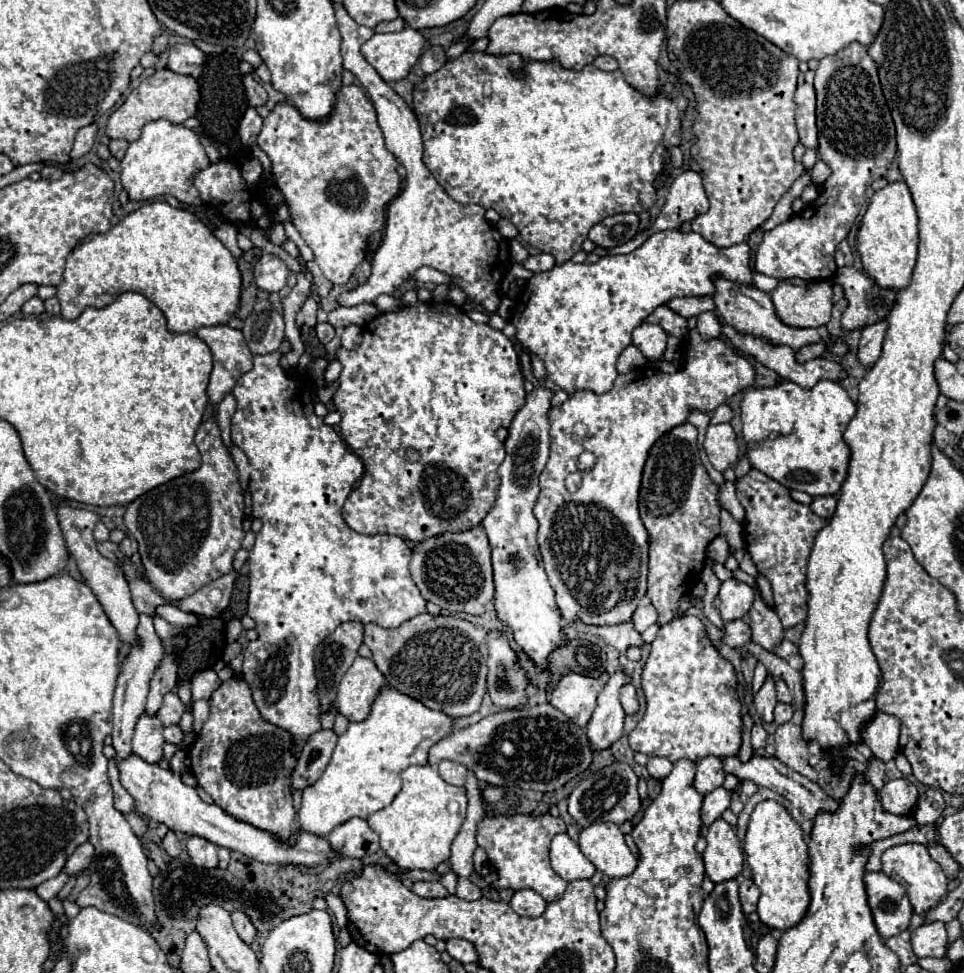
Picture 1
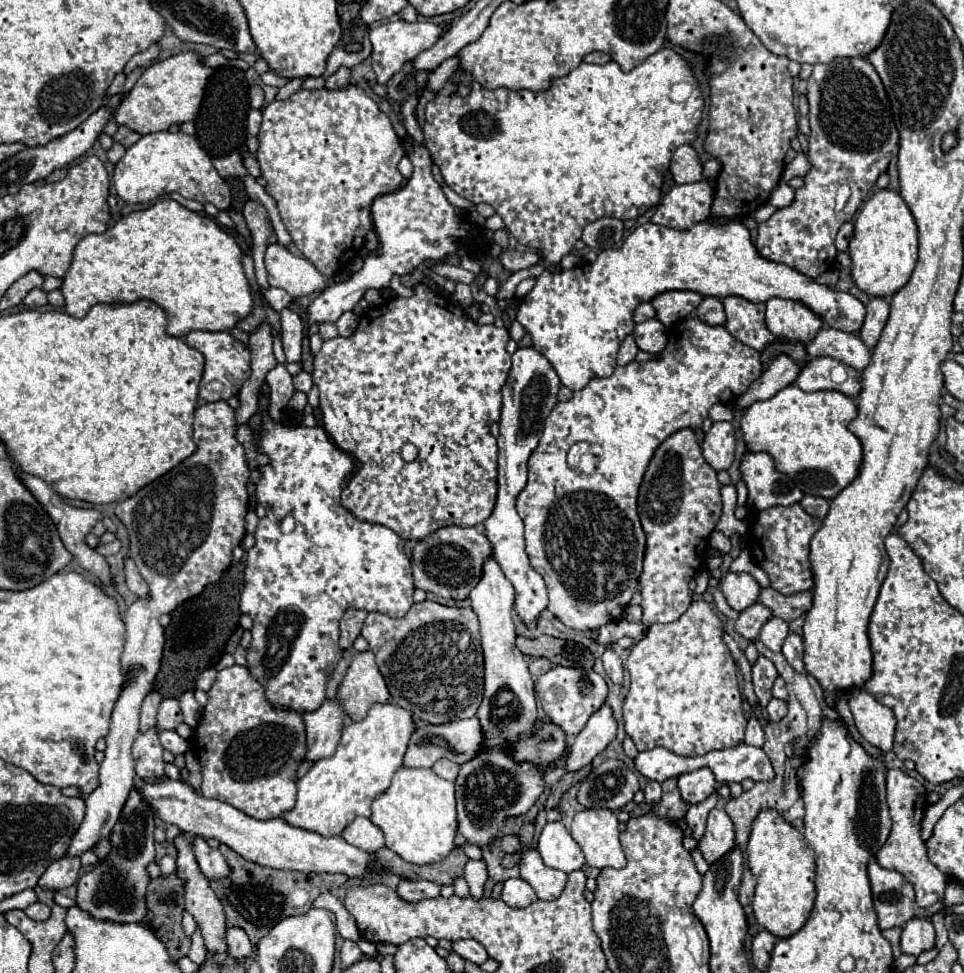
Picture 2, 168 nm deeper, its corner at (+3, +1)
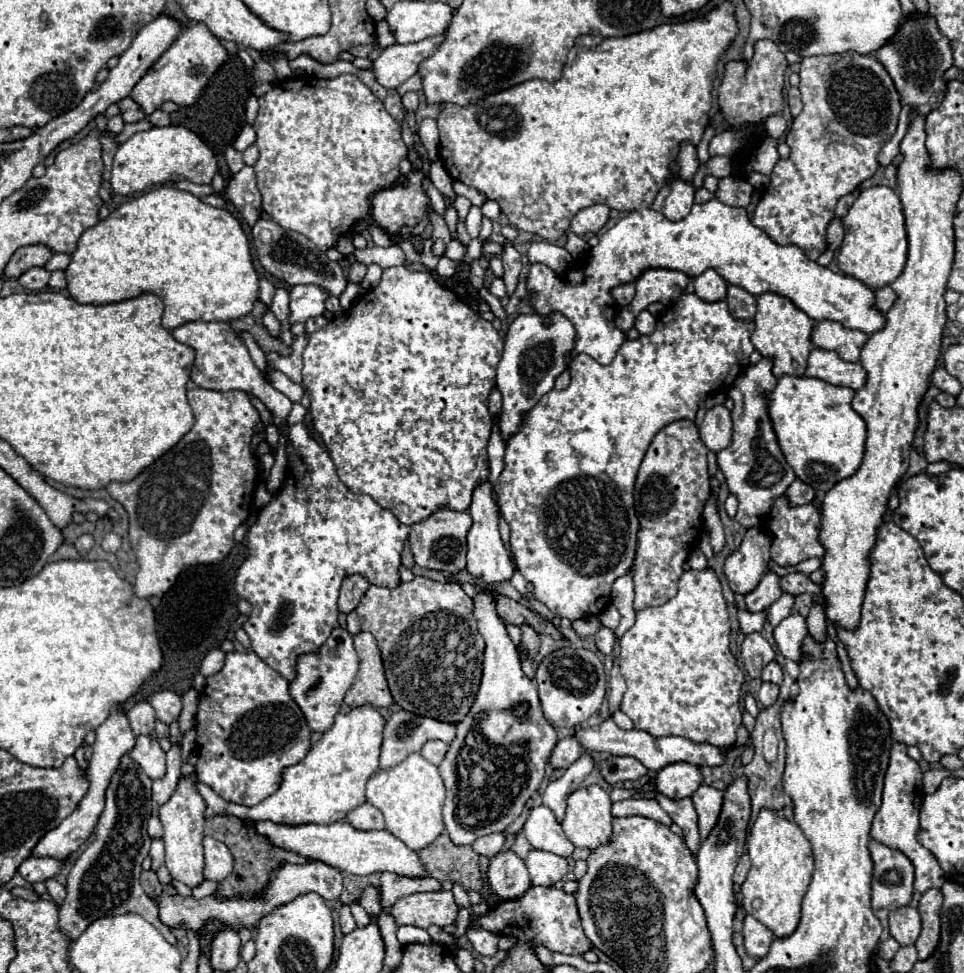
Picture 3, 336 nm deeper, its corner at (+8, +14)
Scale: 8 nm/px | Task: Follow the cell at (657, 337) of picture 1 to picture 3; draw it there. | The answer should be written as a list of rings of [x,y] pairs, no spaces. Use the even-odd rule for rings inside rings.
[[[644,310],[644,312],[640,312],[638,314],[638,318],[636,318],[636,330],[640,332],[640,334],[652,334],[654,332],[654,328],[656,328],[656,320],[654,320],[654,316],[648,312],[648,310]]]

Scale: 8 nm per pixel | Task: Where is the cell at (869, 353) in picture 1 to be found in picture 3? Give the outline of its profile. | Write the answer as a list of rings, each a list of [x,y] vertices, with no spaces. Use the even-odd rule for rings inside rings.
[[[890,286],[878,288],[878,290],[874,292],[874,308],[876,308],[878,312],[886,314],[886,312],[894,306],[894,302],[896,302],[896,294],[892,292]]]

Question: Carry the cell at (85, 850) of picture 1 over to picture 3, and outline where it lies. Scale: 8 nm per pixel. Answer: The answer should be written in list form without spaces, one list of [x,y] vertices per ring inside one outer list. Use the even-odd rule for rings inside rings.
[[[30,856],[28,860],[24,860],[24,864],[18,868],[18,872],[28,880],[28,882],[44,882],[48,878],[54,878],[62,872],[64,862],[58,858],[50,858],[50,856]]]

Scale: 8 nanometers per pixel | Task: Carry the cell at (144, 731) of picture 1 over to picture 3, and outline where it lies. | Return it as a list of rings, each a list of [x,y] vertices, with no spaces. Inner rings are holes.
[[[142,734],[136,740],[130,758],[140,764],[140,768],[152,778],[158,780],[166,774],[166,754],[158,744],[158,738],[152,734]]]

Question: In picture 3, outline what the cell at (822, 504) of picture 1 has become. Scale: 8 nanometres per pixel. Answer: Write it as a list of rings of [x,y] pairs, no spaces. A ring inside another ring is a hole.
[[[794,480],[794,484],[788,488],[786,496],[788,496],[792,506],[800,506],[800,504],[810,504],[814,500],[816,492],[814,492],[812,486],[804,484],[802,480]]]

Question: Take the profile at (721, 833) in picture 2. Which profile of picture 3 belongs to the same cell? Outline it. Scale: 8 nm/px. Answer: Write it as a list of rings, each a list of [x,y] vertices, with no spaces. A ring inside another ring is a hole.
[[[702,784],[694,796],[692,802],[696,806],[698,812],[698,830],[700,830],[700,838],[706,840],[708,834],[712,832],[712,828],[718,822],[718,816],[722,812],[722,804],[724,804],[724,794],[712,786]]]

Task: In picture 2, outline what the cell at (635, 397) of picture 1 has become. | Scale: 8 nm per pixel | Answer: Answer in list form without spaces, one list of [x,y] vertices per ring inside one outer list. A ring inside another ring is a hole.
[[[687,317],[687,319],[683,319],[683,321],[679,321],[679,323],[677,323],[677,325],[679,325],[679,327],[673,327],[673,329],[669,329],[669,333],[667,333],[667,339],[669,339],[669,341],[667,341],[667,347],[665,347],[665,349],[663,349],[663,351],[661,351],[661,353],[659,353],[659,355],[657,355],[657,357],[655,357],[655,359],[651,359],[651,361],[645,361],[645,363],[641,363],[641,361],[631,361],[631,363],[629,363],[629,365],[623,365],[623,367],[617,367],[617,369],[615,369],[615,373],[613,373],[613,375],[611,375],[611,377],[605,377],[605,379],[601,379],[601,377],[593,377],[593,379],[591,379],[591,381],[589,381],[589,383],[587,383],[587,385],[585,385],[585,387],[583,387],[583,389],[581,389],[581,391],[575,391],[575,395],[573,395],[573,399],[569,399],[569,401],[565,401],[565,403],[557,403],[557,405],[555,405],[555,407],[553,407],[553,411],[551,411],[551,415],[549,415],[549,417],[547,417],[547,421],[545,421],[545,429],[543,429],[543,435],[541,435],[541,439],[539,439],[539,445],[537,445],[537,449],[535,449],[535,451],[533,451],[533,453],[531,453],[531,457],[529,457],[529,463],[527,463],[527,467],[529,467],[529,479],[527,479],[527,485],[525,485],[525,489],[523,489],[523,491],[521,491],[521,493],[519,493],[519,495],[517,495],[517,505],[515,505],[515,509],[517,509],[517,513],[519,513],[519,517],[521,517],[521,519],[523,519],[523,523],[525,523],[525,551],[527,551],[527,555],[529,555],[529,561],[531,561],[531,567],[533,567],[533,569],[535,569],[535,571],[537,571],[537,573],[539,573],[539,575],[541,575],[541,577],[543,577],[543,579],[545,579],[545,583],[547,583],[547,593],[549,593],[549,603],[547,603],[547,609],[549,609],[549,611],[551,611],[551,613],[553,613],[553,615],[555,615],[555,617],[557,617],[557,619],[559,619],[559,621],[561,621],[561,623],[563,623],[563,625],[565,625],[565,627],[571,627],[571,629],[577,629],[577,631],[595,631],[595,629],[599,629],[599,627],[601,627],[601,625],[605,625],[605,623],[611,623],[611,621],[617,621],[617,619],[621,619],[621,617],[623,617],[623,613],[625,613],[625,609],[627,609],[627,605],[629,605],[629,601],[631,601],[631,597],[633,597],[633,593],[635,593],[635,591],[637,591],[637,583],[639,583],[639,575],[641,575],[641,567],[643,567],[643,555],[645,555],[645,533],[643,533],[643,529],[641,529],[641,523],[639,523],[639,515],[637,515],[637,495],[639,495],[639,485],[641,485],[641,481],[643,481],[643,475],[645,475],[645,469],[647,469],[647,465],[649,465],[649,461],[651,461],[651,457],[653,457],[653,453],[655,453],[655,449],[657,449],[657,447],[659,447],[659,445],[661,445],[661,443],[663,443],[663,441],[665,441],[665,439],[667,439],[667,437],[669,437],[669,435],[673,435],[673,433],[675,433],[675,431],[679,431],[679,429],[693,429],[693,431],[697,431],[697,429],[701,429],[701,425],[703,425],[703,419],[705,419],[705,417],[707,417],[707,413],[709,413],[709,409],[711,409],[711,407],[713,407],[713,405],[715,405],[715,403],[733,403],[733,401],[735,401],[735,399],[737,399],[737,397],[739,397],[739,395],[741,395],[741,393],[745,393],[745,391],[747,391],[747,387],[749,387],[749,385],[751,385],[751,383],[753,383],[753,381],[755,381],[755,379],[759,379],[759,375],[761,375],[761,369],[763,369],[763,365],[761,365],[761,359],[759,359],[759,351],[755,351],[755,349],[749,349],[749,347],[747,347],[747,345],[743,345],[743,343],[741,343],[741,341],[737,341],[737,339],[735,339],[735,337],[733,337],[733,335],[731,335],[731,333],[729,333],[729,331],[727,331],[727,329],[725,329],[725,325],[715,325],[715,327],[711,327],[711,325],[705,325],[705,323],[703,323],[703,321],[701,321],[701,319],[699,319],[699,317]],[[590,453],[603,453],[603,459],[601,459],[601,463],[599,463],[599,461],[598,461],[598,460],[597,460],[597,458],[593,458],[593,456],[592,456],[592,455],[591,455],[591,456],[590,456]]]

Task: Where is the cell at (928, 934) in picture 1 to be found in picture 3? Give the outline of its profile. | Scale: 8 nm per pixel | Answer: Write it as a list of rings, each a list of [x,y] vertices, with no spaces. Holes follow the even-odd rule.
[[[902,906],[890,910],[890,934],[900,946],[914,944],[920,936],[922,920],[920,912],[912,906]]]

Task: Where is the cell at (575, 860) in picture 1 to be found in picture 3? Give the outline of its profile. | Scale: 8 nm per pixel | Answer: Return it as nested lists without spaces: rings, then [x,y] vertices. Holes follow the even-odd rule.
[[[538,806],[530,812],[524,824],[524,834],[536,850],[552,852],[564,858],[570,858],[574,852],[574,844],[566,838],[554,812],[546,806]]]

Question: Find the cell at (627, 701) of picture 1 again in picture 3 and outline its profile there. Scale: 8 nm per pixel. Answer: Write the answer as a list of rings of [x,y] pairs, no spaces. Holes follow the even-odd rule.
[[[600,628],[598,630],[598,634],[594,636],[594,642],[596,642],[596,648],[602,652],[602,654],[606,654],[606,656],[610,656],[612,654],[612,650],[614,650],[614,644],[616,644],[616,636],[614,636],[614,632],[610,630],[610,628]]]

